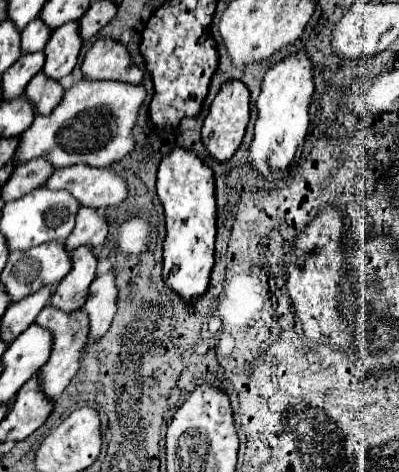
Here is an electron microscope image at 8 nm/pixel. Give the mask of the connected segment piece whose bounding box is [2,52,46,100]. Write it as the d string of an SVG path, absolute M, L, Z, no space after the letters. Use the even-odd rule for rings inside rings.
M32 52L32 54L22 54L4 74L2 74L2 90L4 90L4 100L18 98L24 94L26 84L36 76L36 72L42 70L44 66L44 52Z

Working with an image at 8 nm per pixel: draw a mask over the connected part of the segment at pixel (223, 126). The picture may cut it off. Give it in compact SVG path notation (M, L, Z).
M228 80L226 84L222 84L220 92L216 94L202 126L202 140L204 140L206 150L220 162L232 158L236 148L242 144L248 120L250 120L250 92L244 82Z

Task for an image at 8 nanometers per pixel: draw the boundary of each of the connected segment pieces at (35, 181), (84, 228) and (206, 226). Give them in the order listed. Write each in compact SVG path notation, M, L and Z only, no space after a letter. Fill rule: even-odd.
M34 158L32 162L22 162L12 174L12 178L2 186L4 202L16 200L38 186L44 186L46 180L52 176L54 166L46 158Z
M82 206L76 218L76 228L68 236L66 248L74 250L84 244L96 248L106 240L106 236L108 236L108 222L104 220L104 216L96 208Z
M176 146L160 162L158 196L166 212L166 240L164 240L164 282L180 294L186 302L194 302L208 288L214 266L214 238L216 238L216 186L214 172L204 164L192 148Z

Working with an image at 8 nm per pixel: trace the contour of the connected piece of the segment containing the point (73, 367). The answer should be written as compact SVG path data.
M46 304L44 310L36 318L36 324L52 330L52 334L54 334L54 346L52 346L50 360L44 364L44 368L40 368L40 382L42 382L42 390L46 396L58 398L64 392L64 388L70 384L70 380L76 376L76 372L80 370L82 354L84 354L86 342L88 342L88 328L90 328L88 314L84 310L62 312L60 308Z

